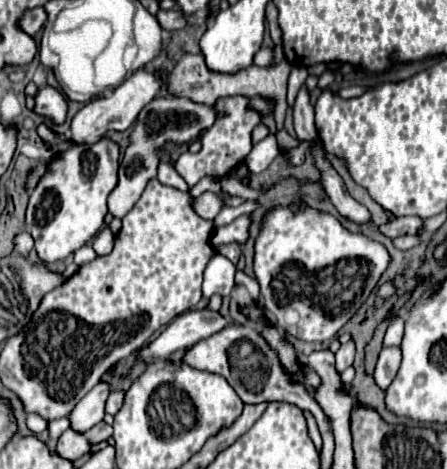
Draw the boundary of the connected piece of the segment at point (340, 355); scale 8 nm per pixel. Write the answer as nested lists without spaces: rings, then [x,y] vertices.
[[[348,342],[346,346],[340,346],[336,352],[336,372],[344,372],[354,362],[354,342]]]

